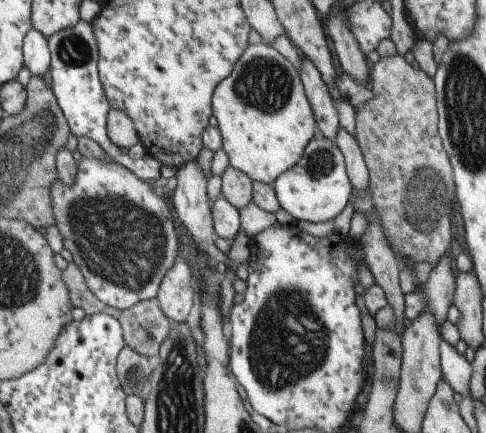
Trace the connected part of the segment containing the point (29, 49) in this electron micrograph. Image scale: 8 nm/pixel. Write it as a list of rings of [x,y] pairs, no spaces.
[[[31,27],[23,38],[21,53],[23,66],[28,69],[32,76],[42,78],[46,69],[49,69],[47,39]]]

